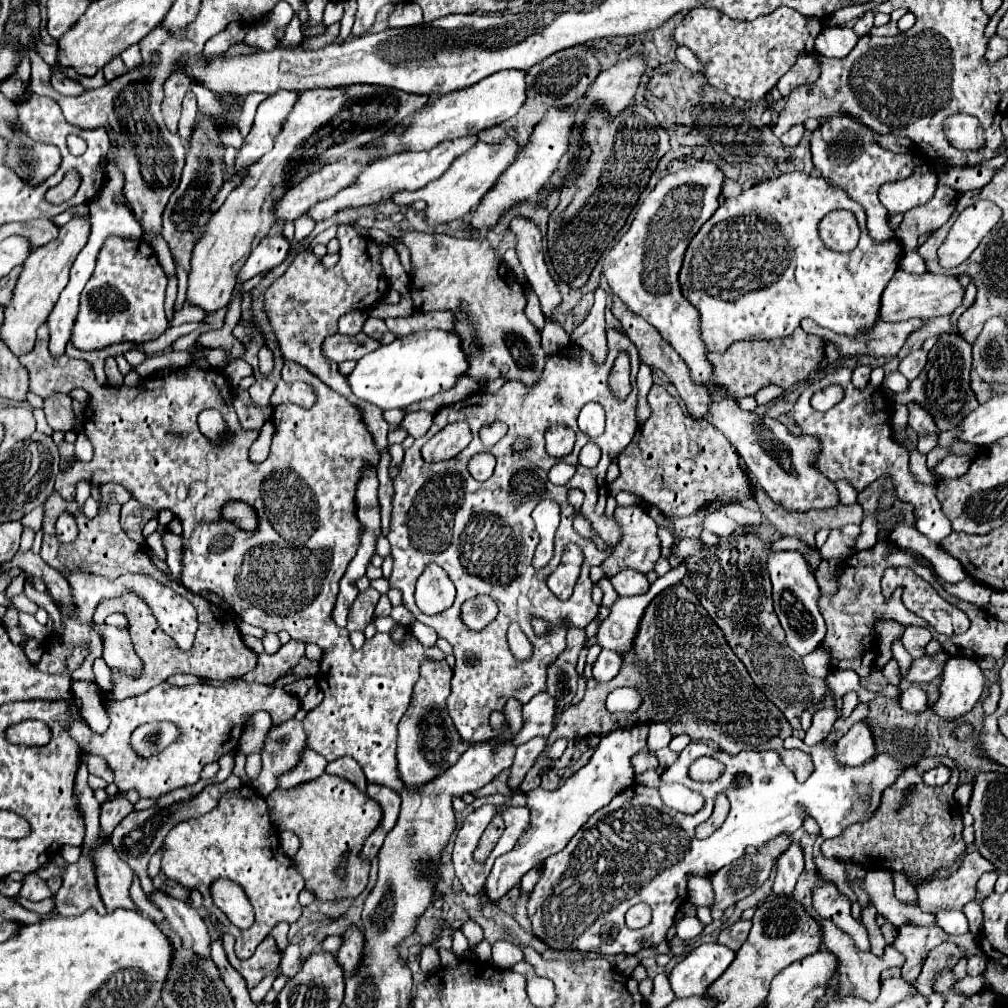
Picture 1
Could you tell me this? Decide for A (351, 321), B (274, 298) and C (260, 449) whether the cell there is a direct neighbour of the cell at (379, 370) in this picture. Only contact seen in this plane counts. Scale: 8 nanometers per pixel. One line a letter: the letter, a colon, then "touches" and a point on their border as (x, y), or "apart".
A: apart
B: touches (348, 388)
C: apart

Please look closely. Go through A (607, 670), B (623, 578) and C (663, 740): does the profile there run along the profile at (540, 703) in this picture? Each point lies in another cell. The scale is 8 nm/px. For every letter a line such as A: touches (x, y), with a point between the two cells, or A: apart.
A: apart
B: apart
C: apart

